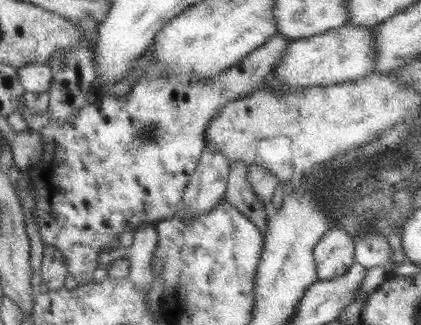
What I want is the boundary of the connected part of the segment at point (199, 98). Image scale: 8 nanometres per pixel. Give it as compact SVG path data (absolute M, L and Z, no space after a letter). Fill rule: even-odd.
M275 33L263 46L252 50L209 81L189 83L182 79L141 79L128 94L118 98L104 94L95 103L82 106L66 123L50 122L48 110L36 113L26 107L25 100L19 103L18 111L27 122L28 132L38 132L43 143L42 162L26 169L34 190L39 236L43 245L51 245L61 251L64 265L78 286L94 281L93 273L101 266L97 260L99 253L117 246L121 233L134 233L141 224L163 221L176 214L185 187L206 146L204 140L209 123L226 104L262 88L262 79L281 60L292 40L281 33Z

